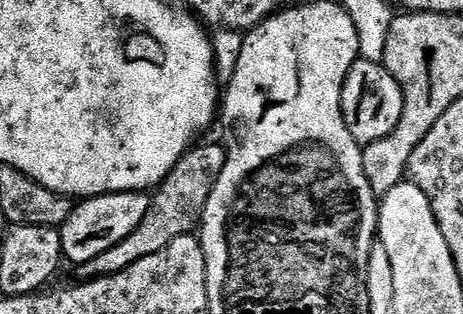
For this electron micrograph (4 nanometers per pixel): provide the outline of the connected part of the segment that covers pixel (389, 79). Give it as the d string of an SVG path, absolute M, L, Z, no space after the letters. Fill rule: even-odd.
M360 59L350 68L342 88L342 114L348 131L352 131L352 139L356 139L358 145L365 147L392 135L400 123L403 111L402 87L386 70L385 64Z

